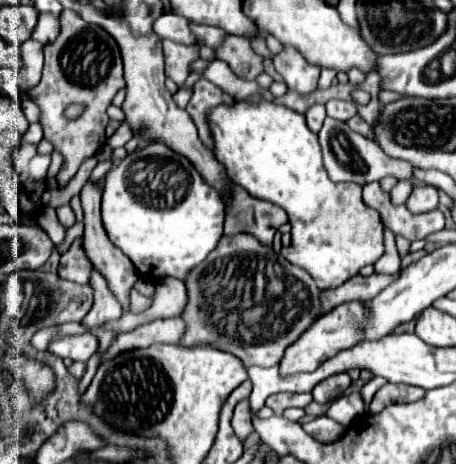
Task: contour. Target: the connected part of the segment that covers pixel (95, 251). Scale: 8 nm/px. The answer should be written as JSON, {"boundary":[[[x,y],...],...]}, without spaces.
{"boundary":[[[86,182],[84,188],[82,188],[82,192],[80,192],[82,210],[84,210],[84,248],[86,248],[88,258],[94,264],[94,268],[106,278],[112,294],[122,304],[122,310],[124,312],[130,312],[128,296],[130,296],[130,290],[134,288],[134,284],[138,280],[138,272],[132,266],[132,260],[124,252],[120,252],[116,246],[112,246],[112,242],[110,242],[110,238],[108,238],[108,234],[106,234],[106,230],[102,226],[102,218],[100,218],[100,196],[102,196],[102,192],[94,186],[94,182]]]}

